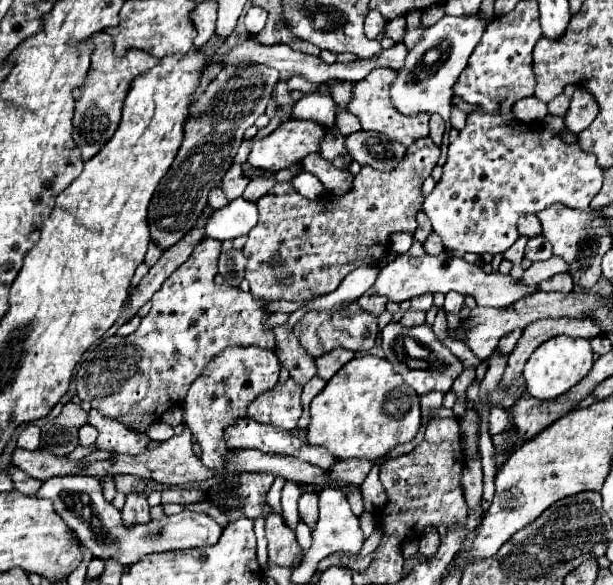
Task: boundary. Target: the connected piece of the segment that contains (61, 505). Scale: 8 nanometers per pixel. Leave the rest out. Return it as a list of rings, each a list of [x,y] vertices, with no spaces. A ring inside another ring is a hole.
[[[51,477],[43,483],[37,497],[49,499],[55,505],[55,511],[61,519],[71,527],[83,547],[89,547],[93,557],[103,561],[117,561],[123,567],[129,567],[141,557],[149,553],[167,553],[167,551],[181,551],[193,547],[207,547],[215,545],[223,533],[223,527],[205,513],[181,511],[171,517],[161,517],[149,521],[147,525],[135,525],[133,529],[125,529],[121,521],[121,513],[103,497],[101,481],[97,477]]]

